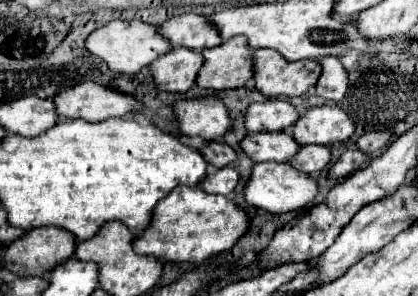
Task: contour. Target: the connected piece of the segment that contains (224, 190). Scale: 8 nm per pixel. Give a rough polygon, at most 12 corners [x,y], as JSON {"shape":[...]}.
{"shape":[[232,166],[212,170],[200,188],[228,196],[240,182]]}

